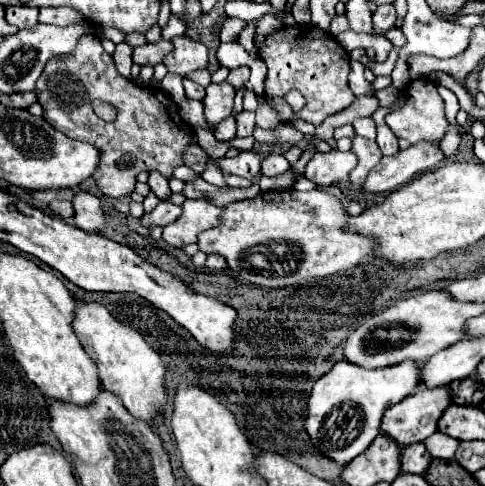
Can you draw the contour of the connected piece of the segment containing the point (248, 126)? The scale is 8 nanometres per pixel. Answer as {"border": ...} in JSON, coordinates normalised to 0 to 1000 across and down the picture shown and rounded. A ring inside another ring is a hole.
{"border":[[[495,230],[487,247],[491,247],[491,267],[487,267],[491,280],[515,280],[524,272],[528,251],[524,251],[524,235],[520,230]]]}

